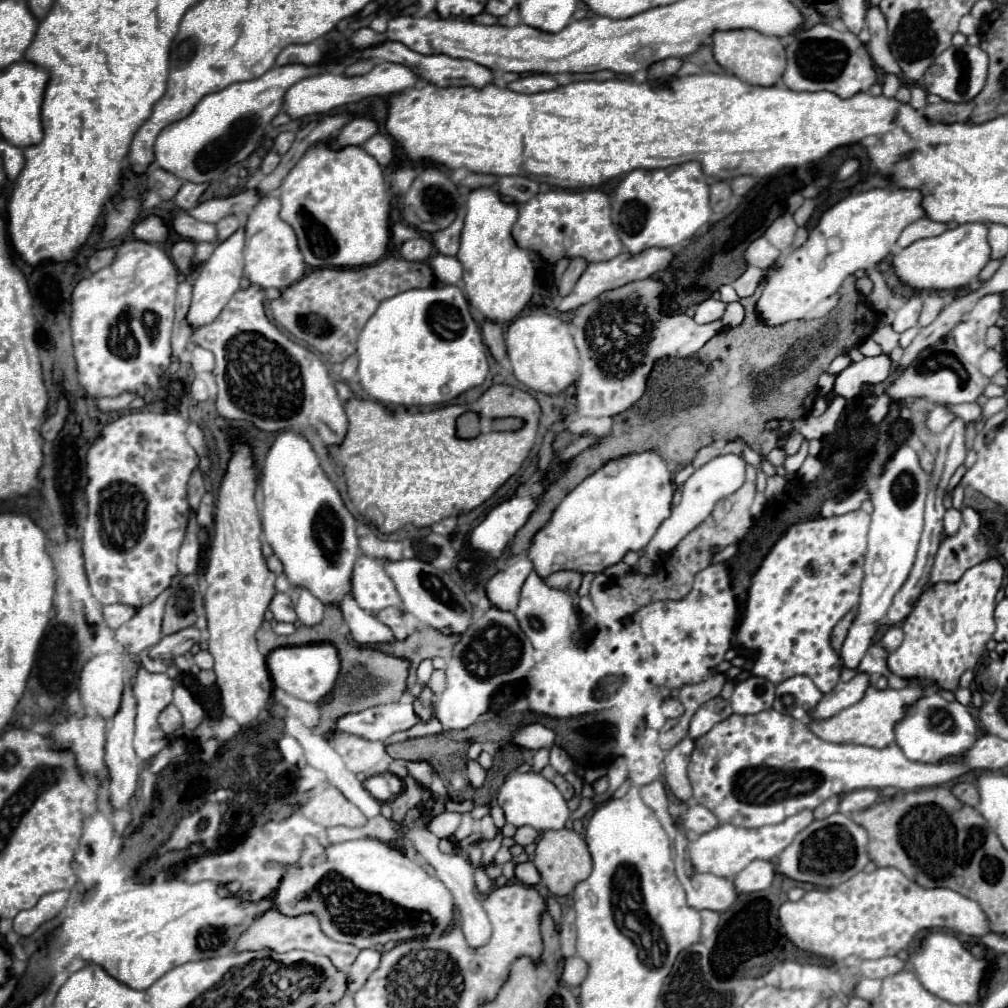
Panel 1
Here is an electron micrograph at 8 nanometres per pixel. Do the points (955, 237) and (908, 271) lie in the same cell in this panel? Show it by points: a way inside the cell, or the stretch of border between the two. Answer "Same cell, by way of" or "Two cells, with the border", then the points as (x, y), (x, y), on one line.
Same cell, by way of (937, 265)

